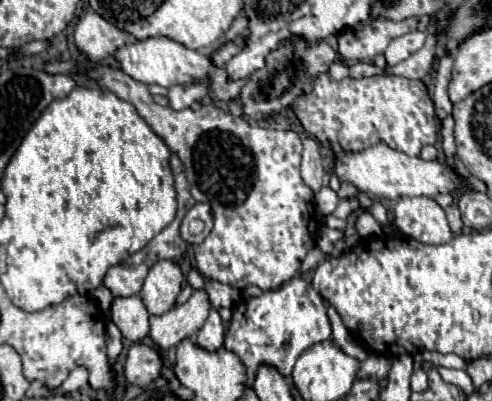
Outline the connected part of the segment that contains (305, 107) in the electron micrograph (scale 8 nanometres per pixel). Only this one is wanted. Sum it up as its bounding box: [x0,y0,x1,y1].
[295,73,437,155]

